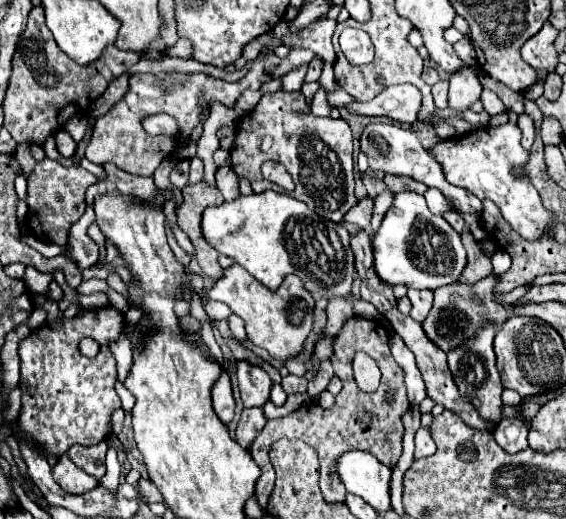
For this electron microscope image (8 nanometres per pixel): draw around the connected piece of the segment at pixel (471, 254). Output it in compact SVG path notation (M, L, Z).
M463 231L461 233L461 239L463 239L463 247L467 251L467 267L463 269L463 273L459 277L459 283L477 283L483 277L493 275L491 261L489 261L489 257L485 257L479 251L477 241L473 239L473 235L469 231Z

